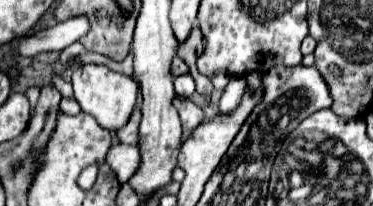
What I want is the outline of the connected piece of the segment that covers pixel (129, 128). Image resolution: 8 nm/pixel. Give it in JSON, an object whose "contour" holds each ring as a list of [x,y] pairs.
{"contour":[[[140,110],[132,112],[132,116],[130,116],[128,124],[116,130],[116,136],[118,136],[118,140],[120,140],[122,144],[136,144],[134,140],[136,140],[136,132],[138,132],[138,124],[140,124]]]}

